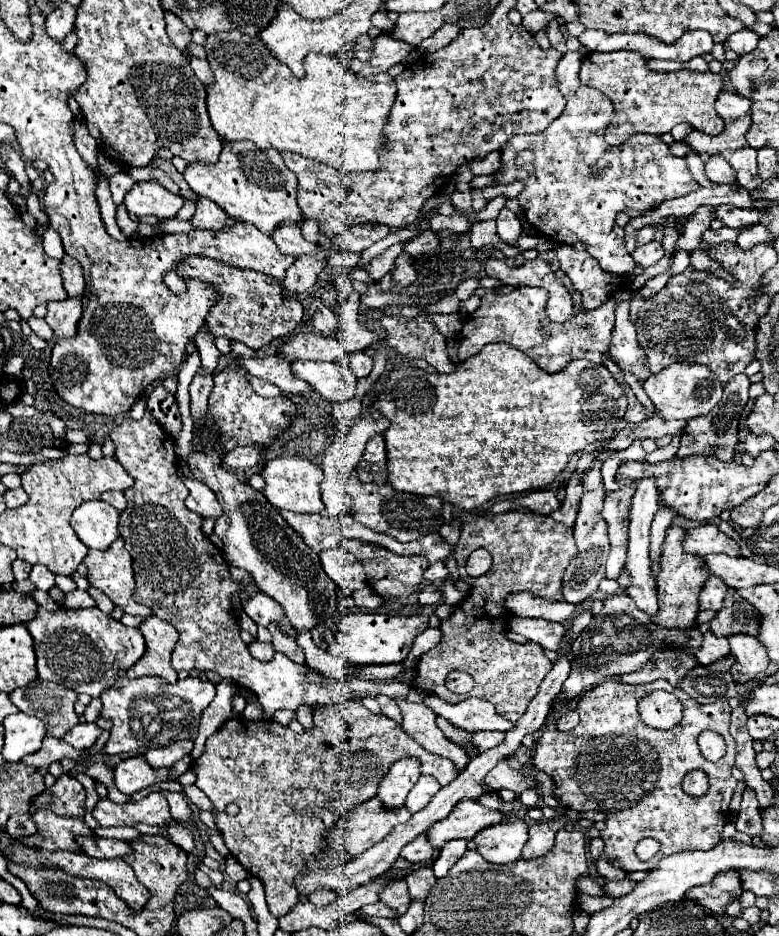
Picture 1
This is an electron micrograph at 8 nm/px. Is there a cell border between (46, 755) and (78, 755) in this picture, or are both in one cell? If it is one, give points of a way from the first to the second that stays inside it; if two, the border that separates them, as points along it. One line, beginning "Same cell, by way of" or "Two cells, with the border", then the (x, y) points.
Same cell, by way of (54, 755)

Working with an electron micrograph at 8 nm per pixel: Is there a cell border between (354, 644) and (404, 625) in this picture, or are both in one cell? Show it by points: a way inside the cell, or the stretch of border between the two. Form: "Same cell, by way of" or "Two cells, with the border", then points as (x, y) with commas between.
Same cell, by way of (376, 630)

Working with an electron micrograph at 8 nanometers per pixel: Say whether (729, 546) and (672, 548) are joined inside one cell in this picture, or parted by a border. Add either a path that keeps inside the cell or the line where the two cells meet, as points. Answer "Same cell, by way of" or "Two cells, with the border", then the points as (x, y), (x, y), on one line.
Two cells, with the border (687, 530), (686, 538), (683, 539), (683, 549), (687, 553), (696, 556), (701, 556), (702, 558), (706, 559)

